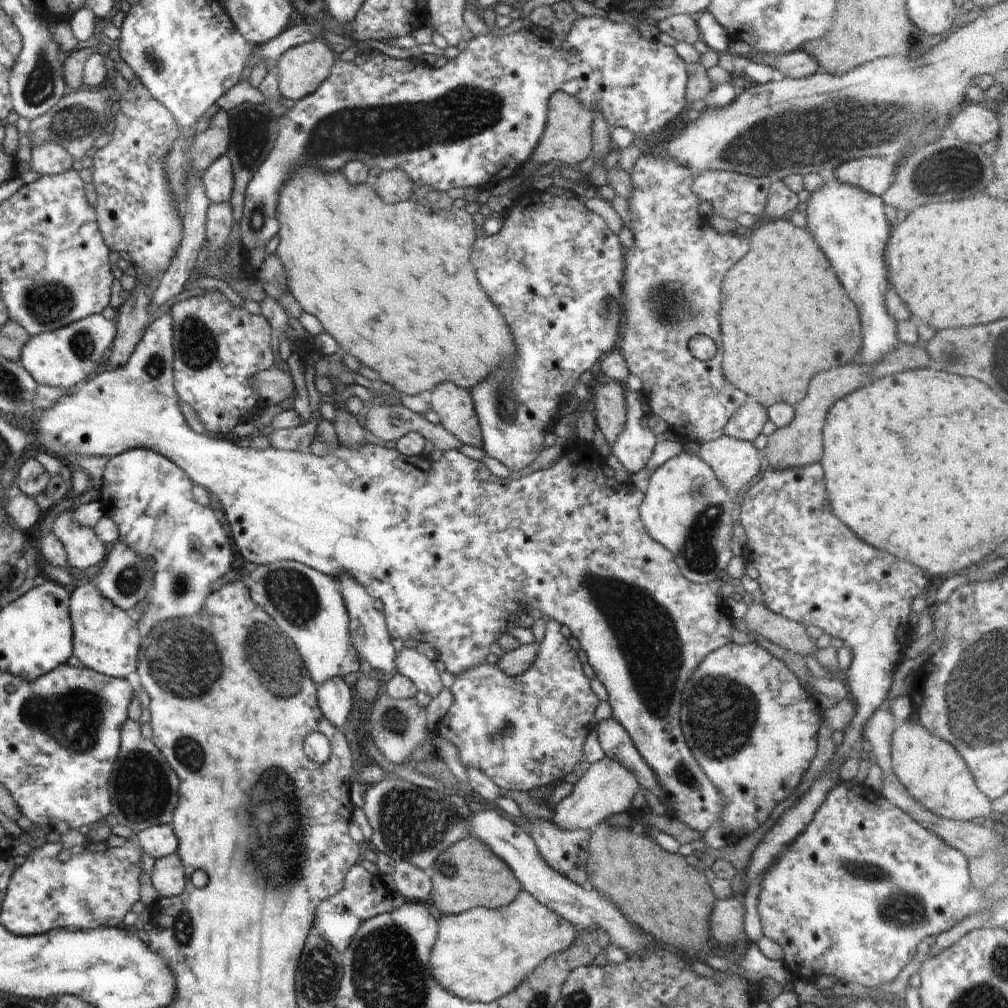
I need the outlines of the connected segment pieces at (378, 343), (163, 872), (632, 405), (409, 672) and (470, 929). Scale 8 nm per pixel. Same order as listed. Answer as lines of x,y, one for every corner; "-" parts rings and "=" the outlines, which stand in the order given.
304,165
296,169
291,177
283,184
277,202
276,220
279,222
279,240
277,257
285,268
287,290
293,294
304,312
313,314
318,318
326,333
336,340
339,350
344,350
350,356
358,358
362,364
369,366
380,374
383,382
394,386
396,390
407,395
424,395
443,383
444,380
453,382
460,388
470,390
476,388
488,377
511,369
511,354
514,347
504,319
492,306
485,290
482,290
474,268
472,268
471,244
476,236
474,219
464,209
461,203
450,208
432,209
428,205
420,205
418,201
410,199
400,204
385,203
373,189
366,183
351,183
342,173
342,170
327,171
314,165
=
177,853
155,860
151,881
161,897
175,897
182,894
188,876
=
627,389
625,399
626,424
607,451
613,452
627,472
634,474
646,466
657,441
642,411
643,395
=
404,647
395,654
397,672
409,678
414,686
433,698
443,689
440,672
433,660
428,659
414,647
=
524,889
518,893
514,902
511,902
508,906
497,909
476,907
457,915
444,915
438,922
438,936
436,937
436,942
429,958
433,977
436,979
436,982
439,982
448,992
473,1003
493,1003
499,998
502,998
505,994
512,992
543,960
546,960
546,958
553,954
566,950
572,942
574,942
575,936
578,934
578,930
573,924
565,921
558,913
554,913
552,909
549,909
545,904
537,901
536,898

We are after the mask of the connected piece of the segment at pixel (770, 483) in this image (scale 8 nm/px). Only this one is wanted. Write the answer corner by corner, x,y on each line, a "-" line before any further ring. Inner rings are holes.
821,461
806,466
773,469
768,467
762,474
762,480
756,486
750,486
743,496
739,522
746,532
746,544
742,554
748,565
753,566
760,574
757,581
761,596
772,612
801,624
804,628
818,626
826,634
842,639
844,646
852,651
852,662
844,672
845,683
856,700
856,712
846,724
842,744
836,746
836,752
826,765
823,773
811,784
805,795
802,795
793,806
788,807
776,824
766,831
762,841
756,846
750,864
742,878
742,888
747,891
756,878
772,865
789,844
812,822
816,811
826,800
827,794
834,787
835,779
842,764
857,754
866,745
863,732
867,722
882,706
889,695
895,668
905,661
905,651
909,646
911,632
914,630
908,623
911,602
926,586
931,584
924,575
924,570
906,562
893,554
878,550
860,540
832,511
825,489
825,472

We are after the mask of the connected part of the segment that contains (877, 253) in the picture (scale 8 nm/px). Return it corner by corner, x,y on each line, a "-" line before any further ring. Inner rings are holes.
832,173
823,177
823,185
802,206
806,215
807,229
818,242
820,250
830,260
836,276
848,290
848,296
858,308
861,320
861,349
857,355
861,365
874,365
886,351
898,342
893,321
885,307
885,294
889,280
885,263
885,248
891,235
892,225
884,214
883,200
863,188
837,180

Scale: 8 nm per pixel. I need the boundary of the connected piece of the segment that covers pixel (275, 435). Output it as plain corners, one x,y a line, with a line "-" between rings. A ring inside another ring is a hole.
313,419
293,429
274,429
267,437
272,448
288,452
310,452
310,444
316,434
317,423

